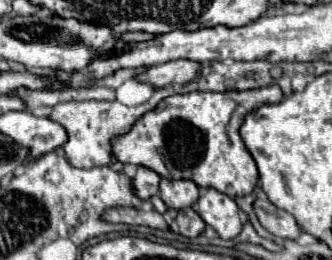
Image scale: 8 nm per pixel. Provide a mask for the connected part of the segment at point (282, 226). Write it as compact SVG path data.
M259 196L253 202L253 208L255 208L255 214L257 214L257 218L259 218L259 222L261 222L261 226L265 230L269 230L271 234L275 234L279 238L297 240L297 236L299 236L301 230L299 230L295 218L289 212L277 208L265 196Z

